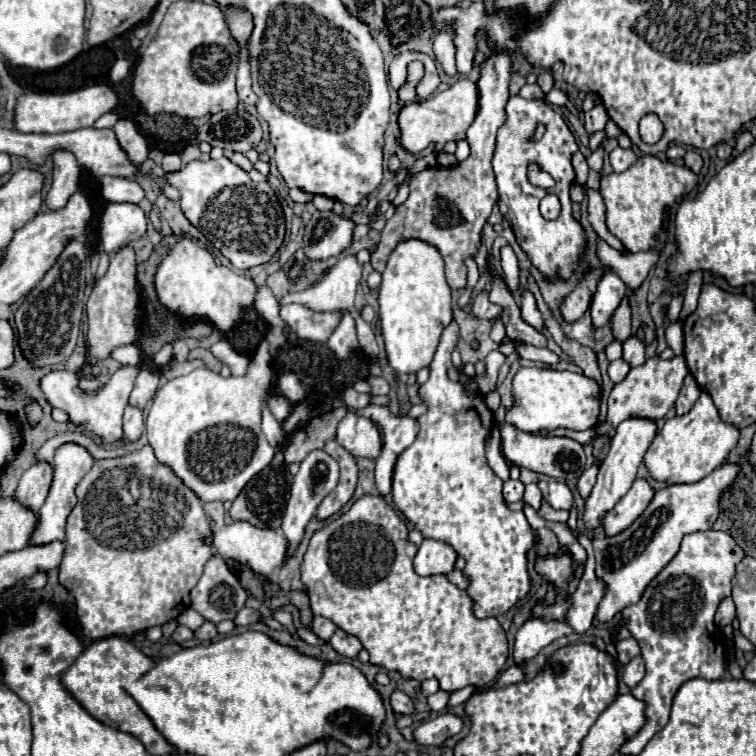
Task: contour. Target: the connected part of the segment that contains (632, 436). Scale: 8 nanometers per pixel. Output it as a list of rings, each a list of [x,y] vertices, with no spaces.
[[[631,416],[615,428],[615,436],[611,438],[611,448],[599,466],[595,488],[593,488],[591,496],[585,500],[585,524],[587,524],[587,528],[599,526],[605,512],[609,508],[613,508],[613,504],[617,504],[617,500],[621,496],[625,496],[625,492],[631,488],[635,474],[637,474],[637,468],[643,462],[645,450],[649,448],[649,444],[655,438],[655,432],[657,432],[657,422],[651,418],[639,418],[639,416]]]

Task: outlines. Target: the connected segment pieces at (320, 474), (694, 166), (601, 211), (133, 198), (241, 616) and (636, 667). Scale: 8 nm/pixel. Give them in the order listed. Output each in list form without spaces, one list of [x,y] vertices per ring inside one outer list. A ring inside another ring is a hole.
[[[313,450],[303,462],[301,462],[301,468],[291,484],[291,494],[289,494],[289,500],[287,500],[287,510],[283,514],[283,522],[281,522],[281,530],[283,530],[283,536],[287,540],[287,560],[293,556],[295,548],[299,546],[303,534],[305,534],[305,528],[309,524],[309,520],[315,516],[315,510],[317,506],[321,504],[321,500],[337,486],[339,482],[339,464],[327,456],[325,452],[321,450]]]
[[[687,150],[685,154],[685,166],[691,168],[695,174],[699,174],[699,170],[703,166],[703,160],[701,160],[701,156],[695,150]]]
[[[593,190],[593,192],[589,194],[587,218],[589,218],[589,222],[593,224],[593,228],[595,228],[595,232],[597,232],[597,236],[599,236],[599,238],[607,240],[611,248],[615,248],[615,250],[623,252],[623,246],[621,246],[621,242],[619,242],[615,236],[611,236],[611,234],[609,234],[609,230],[605,228],[605,206],[603,206],[603,202],[601,202],[601,196],[599,196],[599,192],[597,192],[597,190]]]
[[[101,176],[99,180],[101,196],[105,202],[141,202],[145,198],[141,186],[137,182],[131,182],[127,178],[115,178],[115,176]]]
[[[243,608],[235,618],[237,626],[249,626],[249,624],[255,624],[255,622],[259,622],[259,612],[253,610],[253,608]]]
[[[635,656],[623,670],[623,682],[629,686],[629,688],[635,688],[645,676],[645,662],[641,656]]]

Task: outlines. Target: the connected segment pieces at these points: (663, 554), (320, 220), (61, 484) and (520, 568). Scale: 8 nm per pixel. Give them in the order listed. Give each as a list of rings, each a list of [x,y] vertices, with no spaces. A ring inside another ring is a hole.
[[[725,462],[723,466],[715,468],[709,476],[695,484],[671,484],[655,494],[647,510],[621,534],[609,536],[593,536],[591,544],[595,550],[595,574],[607,586],[605,596],[597,606],[595,618],[599,622],[609,622],[617,612],[635,604],[647,584],[665,568],[679,550],[679,542],[685,534],[709,530],[713,520],[717,520],[717,496],[721,496],[721,488],[733,480],[733,472],[737,472],[735,464]]]
[[[315,212],[305,224],[303,232],[303,254],[309,262],[327,260],[339,256],[345,248],[351,246],[353,222],[343,216],[339,218],[333,212]]]
[[[63,444],[57,450],[55,460],[53,460],[53,484],[51,484],[45,504],[37,512],[37,526],[29,538],[29,546],[43,546],[43,544],[49,544],[55,540],[59,540],[59,542],[65,540],[65,520],[67,520],[69,512],[73,510],[73,506],[77,504],[75,488],[81,482],[81,476],[85,476],[85,472],[89,472],[93,462],[95,460],[89,456],[89,452],[85,452],[85,448],[81,448],[77,444]]]
[[[453,322],[445,328],[435,358],[429,366],[429,380],[419,388],[421,400],[427,404],[427,412],[417,418],[419,432],[415,442],[405,448],[393,468],[393,504],[399,512],[423,534],[423,538],[433,538],[453,546],[457,556],[465,558],[465,576],[469,578],[467,594],[473,602],[475,618],[497,618],[507,614],[519,600],[523,600],[531,588],[527,572],[527,552],[537,544],[537,534],[529,526],[523,512],[509,510],[503,498],[503,480],[495,476],[485,458],[485,440],[493,428],[493,412],[485,404],[483,394],[469,394],[461,382],[453,382],[447,376],[451,366],[451,352],[457,344],[459,328]]]

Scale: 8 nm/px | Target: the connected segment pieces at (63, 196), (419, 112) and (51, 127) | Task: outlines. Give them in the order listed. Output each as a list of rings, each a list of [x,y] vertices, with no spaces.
[[[55,152],[53,154],[55,170],[53,170],[53,184],[45,198],[47,210],[61,210],[69,202],[69,198],[79,188],[81,168],[77,160],[73,160],[71,152]]]
[[[461,78],[447,90],[443,90],[427,100],[411,102],[401,110],[401,114],[399,114],[399,128],[401,128],[399,144],[409,152],[421,152],[431,142],[443,146],[447,140],[461,140],[461,138],[465,138],[467,128],[473,124],[477,110],[479,110],[477,82],[473,82],[469,78]]]
[[[105,84],[85,86],[81,90],[65,92],[65,94],[39,94],[39,92],[25,92],[17,98],[13,108],[13,124],[17,132],[23,134],[59,134],[71,132],[79,128],[93,126],[97,118],[107,114],[117,106],[117,94]]]

